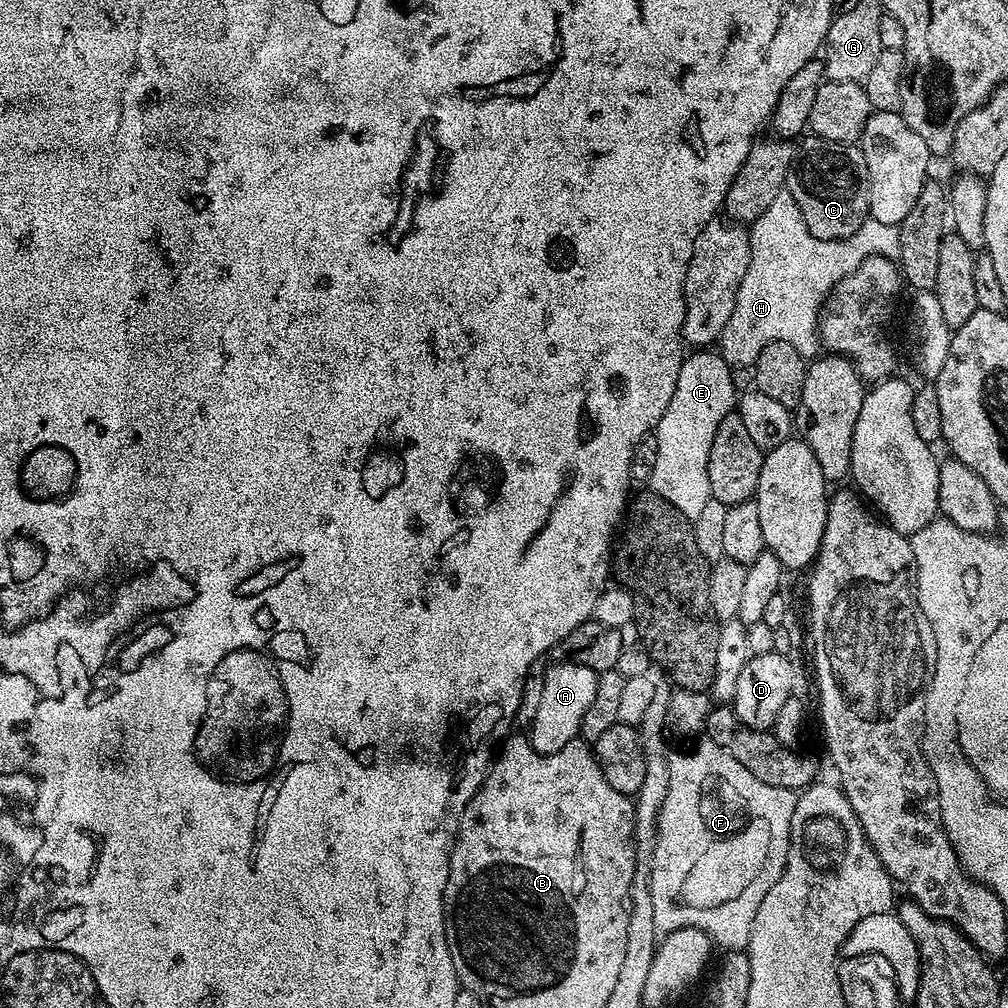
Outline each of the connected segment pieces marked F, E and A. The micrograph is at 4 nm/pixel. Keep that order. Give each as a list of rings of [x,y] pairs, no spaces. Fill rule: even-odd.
[[[700,738],[695,741],[689,752],[669,755],[670,786],[666,789],[666,800],[662,802],[662,810],[658,814],[656,827],[656,845],[652,855],[652,873],[650,874],[650,898],[654,898],[654,922],[661,933],[667,934],[679,928],[697,928],[707,934],[713,945],[724,947],[724,950],[744,950],[750,942],[750,930],[754,930],[754,917],[758,915],[758,906],[762,906],[762,898],[782,878],[782,870],[786,866],[788,857],[788,843],[790,842],[790,818],[794,814],[797,793],[790,788],[770,786],[766,782],[758,782],[738,758],[731,756],[722,746],[713,740]]]
[[[696,350],[685,355],[670,406],[666,406],[654,429],[658,458],[654,458],[652,467],[651,491],[678,506],[678,510],[693,522],[702,514],[706,502],[712,499],[708,463],[714,430],[718,430],[718,422],[738,404],[738,387],[732,381],[732,372],[733,365],[725,362],[719,351]]]
[[[552,664],[545,670],[544,681],[540,684],[540,697],[536,700],[536,713],[532,716],[532,729],[527,729],[526,732],[538,755],[554,754],[562,750],[566,742],[580,736],[582,717],[585,716],[590,702],[594,702],[594,693],[597,690],[598,674],[585,664]]]

